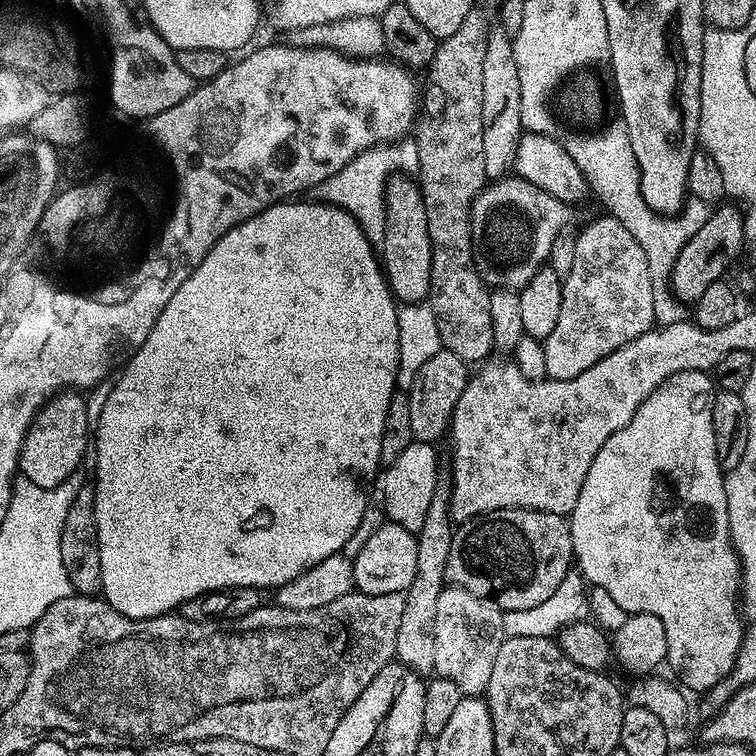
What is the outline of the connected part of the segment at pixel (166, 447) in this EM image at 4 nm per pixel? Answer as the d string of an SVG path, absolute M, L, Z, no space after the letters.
M281 202L265 212L259 212L251 216L246 222L242 222L236 228L230 229L222 239L202 258L198 267L193 268L188 274L188 279L178 286L174 298L166 302L166 310L154 322L146 342L137 352L132 353L123 365L119 373L120 381L112 388L112 393L104 400L100 408L100 421L96 424L96 440L94 436L94 452L96 448L96 529L98 530L98 546L102 554L102 589L103 599L112 607L117 608L123 616L129 616L135 620L149 620L152 616L162 616L179 609L181 605L196 596L205 596L208 592L216 592L219 588L259 588L261 590L275 590L281 584L290 582L298 574L302 574L308 568L313 568L322 558L330 558L335 552L343 552L350 536L358 530L358 524L362 520L363 512L370 505L368 499L368 483L377 479L378 469L381 467L380 451L382 450L382 426L386 426L386 410L390 406L390 398L397 391L396 374L398 372L398 307L394 299L392 289L384 274L378 252L374 249L373 241L360 228L360 222L355 216L337 208L335 204L327 202L315 202L316 204L292 204L296 202Z

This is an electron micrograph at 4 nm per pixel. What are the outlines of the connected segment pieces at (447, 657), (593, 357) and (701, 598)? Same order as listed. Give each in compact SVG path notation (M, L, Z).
M446 586L438 594L438 614L432 632L435 675L450 678L465 696L487 693L494 658L498 658L498 646L506 639L502 609L492 600L470 594L470 590Z
M609 214L588 225L572 248L572 265L563 277L562 311L554 330L543 340L546 372L551 379L565 380L590 370L606 354L651 332L657 323L654 290L642 247L621 222Z
M679 372L664 381L664 383L659 384L659 386L657 386L652 393L644 399L642 406L638 406L634 418L630 418L630 422L626 426L622 426L622 430L610 434L610 438L606 438L602 450L598 450L598 454L594 454L594 462L590 462L590 470L586 470L586 482L582 482L582 490L578 494L578 502L570 514L570 527L572 530L572 554L575 563L578 565L580 575L584 577L589 585L597 584L597 586L621 608L621 613L624 614L631 614L634 612L654 614L658 618L662 618L663 623L668 620L668 616L672 616L672 620L680 620L680 616L684 616L684 620L688 620L688 624L708 624L708 648L716 648L716 672L723 672L725 676L729 676L729 674L732 673L732 667L736 661L736 655L740 649L740 644L744 640L744 629L746 624L745 621L740 621L741 613L738 611L738 589L742 584L742 573L740 570L740 558L736 555L736 549L732 547L732 535L730 534L730 526L728 525L728 503L726 502L726 490L724 489L726 476L718 462L718 454L716 453L716 447L714 446L714 426L712 425L713 395L714 380L713 377L706 372Z

